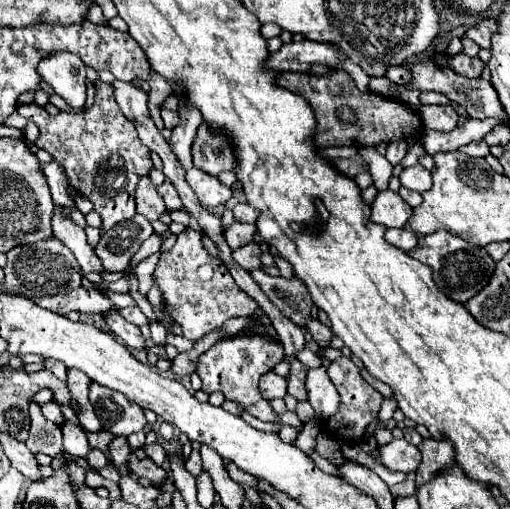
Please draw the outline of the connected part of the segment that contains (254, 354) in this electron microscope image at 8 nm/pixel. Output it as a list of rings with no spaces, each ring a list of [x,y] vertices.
[[[235,335],[225,338],[225,340],[217,340],[213,348],[209,348],[207,352],[203,352],[199,356],[199,364],[197,364],[197,374],[203,380],[203,390],[205,392],[223,392],[225,398],[239,402],[251,416],[263,420],[263,422],[281,422],[281,424],[291,424],[297,428],[297,432],[301,430],[301,422],[297,418],[295,412],[285,412],[285,414],[275,414],[269,406],[269,402],[261,396],[261,392],[257,390],[257,382],[259,378],[269,372],[275,364],[279,364],[283,360],[283,344],[281,340],[269,338],[269,336],[242,336]]]

